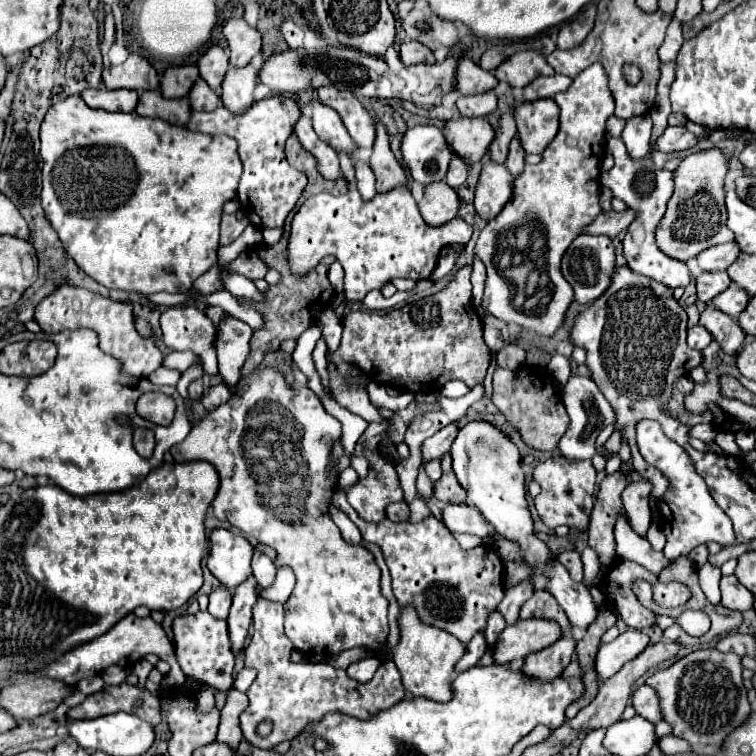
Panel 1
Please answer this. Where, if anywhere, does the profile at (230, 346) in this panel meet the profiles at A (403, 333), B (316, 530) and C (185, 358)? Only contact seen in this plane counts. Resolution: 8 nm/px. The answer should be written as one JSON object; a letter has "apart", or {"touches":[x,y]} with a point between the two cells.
{"A":"apart","B":{"touches":[237,387]},"C":"apart"}

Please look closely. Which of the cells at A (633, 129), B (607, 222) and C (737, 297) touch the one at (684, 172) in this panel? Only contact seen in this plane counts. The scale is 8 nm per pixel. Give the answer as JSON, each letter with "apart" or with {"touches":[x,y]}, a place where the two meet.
{"A":"apart","B":"apart","C":"apart"}

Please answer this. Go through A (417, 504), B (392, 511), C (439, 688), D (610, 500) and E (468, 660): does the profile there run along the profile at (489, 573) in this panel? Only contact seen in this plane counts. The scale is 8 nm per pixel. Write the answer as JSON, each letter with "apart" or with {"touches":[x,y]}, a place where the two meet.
{"A":{"touches":[420,520]},"B":{"touches":[395,521]},"C":{"touches":[434,626]},"D":"apart","E":{"touches":[473,635]}}

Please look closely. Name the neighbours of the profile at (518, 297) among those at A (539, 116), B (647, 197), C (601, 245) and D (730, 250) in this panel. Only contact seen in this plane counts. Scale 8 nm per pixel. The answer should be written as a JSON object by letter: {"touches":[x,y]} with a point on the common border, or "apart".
{"A":{"touches":[558,124]},"B":{"touches":[604,144]},"C":{"touches":[560,266]},"D":"apart"}

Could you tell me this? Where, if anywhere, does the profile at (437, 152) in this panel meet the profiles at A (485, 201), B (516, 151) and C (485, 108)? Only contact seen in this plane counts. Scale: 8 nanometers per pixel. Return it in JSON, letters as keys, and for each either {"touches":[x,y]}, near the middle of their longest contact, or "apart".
{"A":"apart","B":"apart","C":"apart"}

